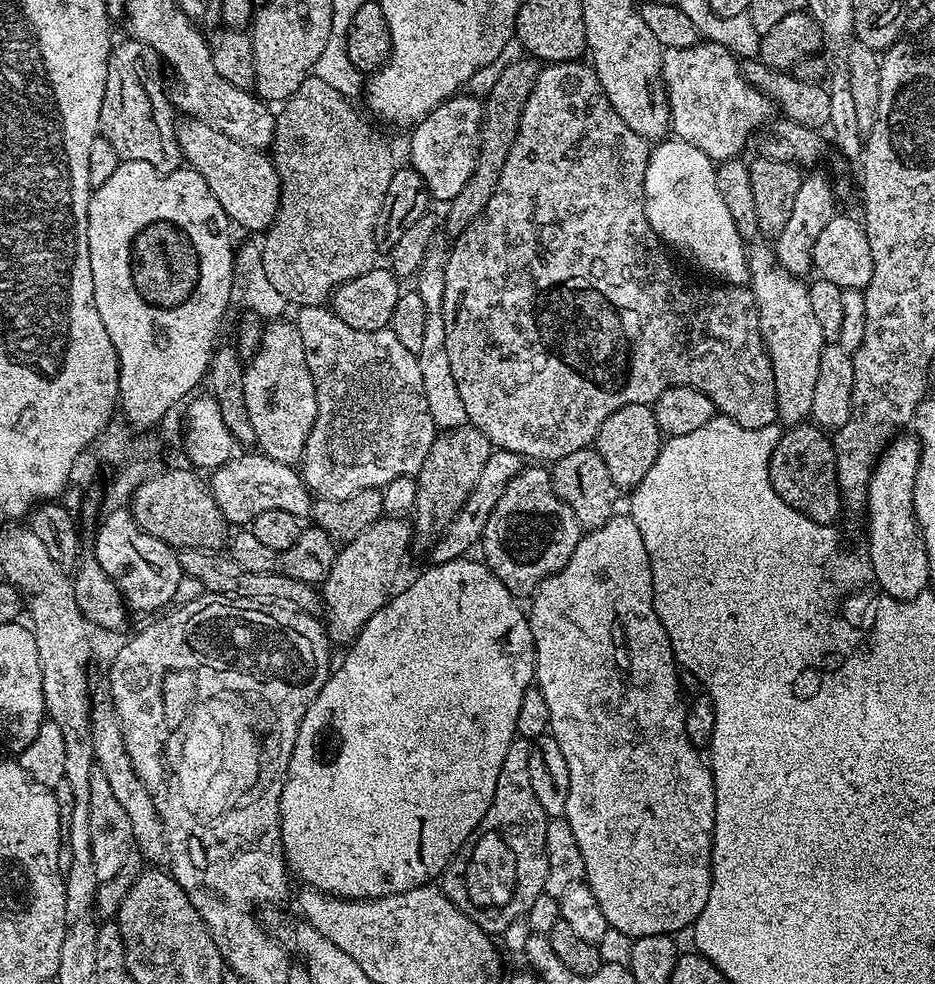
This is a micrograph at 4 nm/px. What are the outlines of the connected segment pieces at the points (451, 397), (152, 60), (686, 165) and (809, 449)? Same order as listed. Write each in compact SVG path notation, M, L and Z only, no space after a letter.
M429 251L420 265L415 277L414 290L422 298L426 306L426 335L422 342L422 350L418 354L422 370L422 390L426 390L426 406L430 406L430 418L434 418L437 429L447 430L460 428L468 423L466 406L462 406L462 398L458 395L458 386L454 386L454 374L450 374L450 358L446 358L446 326L444 325L444 262L446 256L442 251Z
M124 38L108 55L106 86L100 111L102 134L111 142L121 161L150 162L161 172L174 172L182 164L178 128L172 125L172 104L160 81L162 61L156 51L141 40Z
M679 138L661 139L648 154L644 179L646 218L669 249L677 248L725 285L744 286L748 284L746 241L738 234L722 194L718 194L716 170L717 165L698 146Z
M811 422L795 424L783 433L770 454L770 482L782 498L794 510L805 512L812 520L820 520L820 491L836 488L836 455L832 436L820 425Z

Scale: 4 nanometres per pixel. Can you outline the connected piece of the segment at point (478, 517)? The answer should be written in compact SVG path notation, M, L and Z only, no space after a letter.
M503 450L492 451L490 458L486 458L486 466L482 466L482 474L478 474L478 482L474 482L474 490L470 490L466 502L462 502L450 526L446 526L444 533L430 546L432 564L467 557L471 553L468 551L475 544L477 547L483 541L486 522L490 522L490 514L494 514L494 506L498 506L498 498L502 496L502 490L506 490L508 483L520 473L521 467L522 458L518 454Z

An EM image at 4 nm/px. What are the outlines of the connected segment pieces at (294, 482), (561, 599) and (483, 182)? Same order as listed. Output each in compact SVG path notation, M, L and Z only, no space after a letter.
M263 454L255 455L233 455L231 460L211 473L212 497L229 525L251 525L252 520L266 510L287 510L295 516L307 517L312 511L314 496L308 491L303 475L293 465L283 464Z
M613 514L609 520L602 526L585 531L581 535L578 546L574 550L574 554L570 554L570 562L566 562L566 566L562 566L562 570L558 570L555 576L547 576L535 592L530 597L532 609L527 609L526 615L530 622L530 630L534 634L534 650L536 651L536 675L534 677L535 687L540 689L542 698L546 698L546 706L550 710L550 734L558 742L558 746L562 749L562 755L566 758L566 766L570 769L570 790L566 794L566 810L563 814L563 819L570 822L570 830L574 830L574 839L578 842L578 850L582 850L582 862L584 863L584 874L586 883L594 890L594 896L598 898L598 906L602 906L602 914L606 914L606 922L609 929L613 933L621 932L627 938L639 938L641 936L666 936L669 934L677 934L683 930L691 929L695 924L698 914L702 914L702 910L706 906L706 898L710 898L710 886L712 885L712 839L714 838L714 816L716 814L716 794L714 792L714 782L712 781L712 769L706 763L701 753L692 745L690 738L684 733L686 730L686 707L685 697L682 695L682 687L680 683L680 672L676 662L676 656L672 652L670 646L670 638L668 632L662 626L662 622L658 618L658 614L654 610L654 602L652 601L652 567L650 566L650 554L646 554L646 542L642 542L642 534L638 530L638 526L633 522L631 515Z
M523 58L511 62L499 75L498 82L483 101L484 121L480 127L480 149L474 174L470 174L466 186L462 186L462 191L446 204L448 217L442 220L442 224L443 227L444 224L448 227L449 237L461 236L466 226L470 226L470 222L474 222L474 218L478 218L478 214L482 214L482 210L490 202L498 186L498 178L502 178L502 166L506 166L506 154L510 154L510 146L518 134L522 110L526 110L526 98L532 93L532 87L541 67L541 61L535 58Z

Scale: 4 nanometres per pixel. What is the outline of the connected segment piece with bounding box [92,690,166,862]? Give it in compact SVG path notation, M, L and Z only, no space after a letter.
M100 690L97 696L95 693L94 696L92 706L92 741L94 742L96 763L102 770L102 774L106 774L106 779L109 780L110 786L114 790L114 798L118 798L118 802L122 802L122 808L126 810L126 814L130 817L132 839L135 847L145 861L163 861L166 856L164 824L160 820L152 793L144 785L142 778L138 778L138 774L132 769L130 754L126 752L126 742L122 736L122 726L118 720L116 707L112 704L112 697L104 690Z

